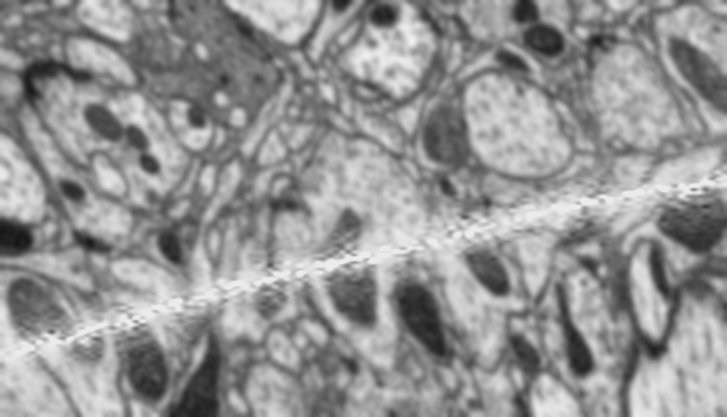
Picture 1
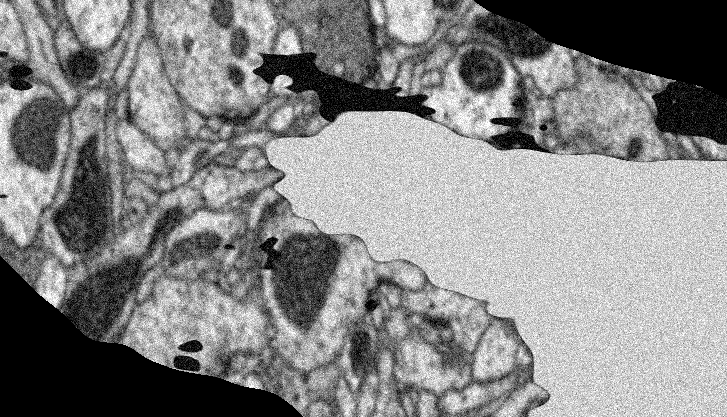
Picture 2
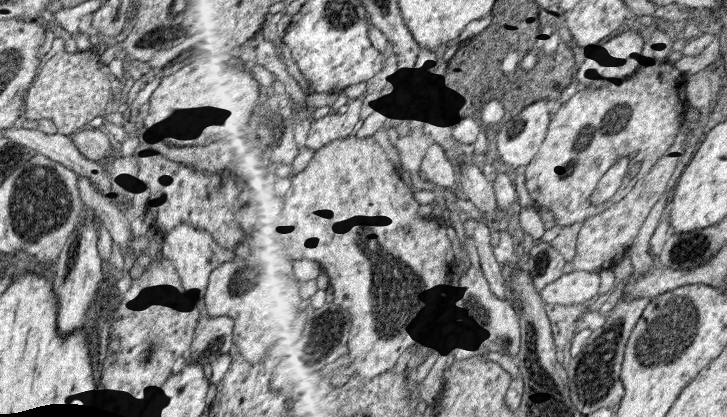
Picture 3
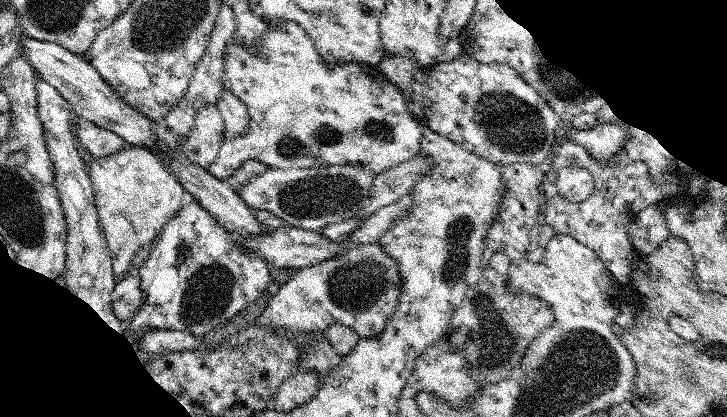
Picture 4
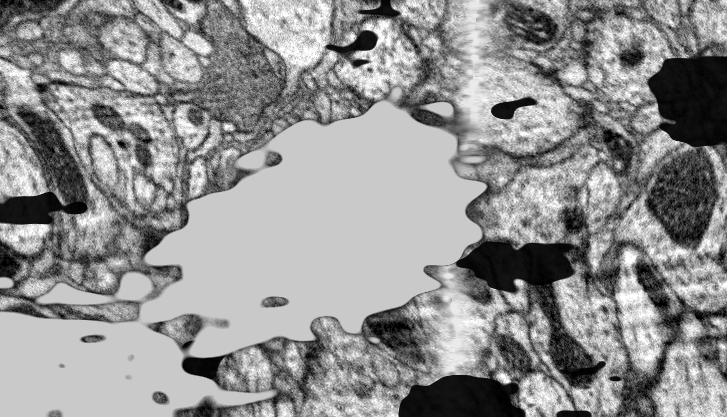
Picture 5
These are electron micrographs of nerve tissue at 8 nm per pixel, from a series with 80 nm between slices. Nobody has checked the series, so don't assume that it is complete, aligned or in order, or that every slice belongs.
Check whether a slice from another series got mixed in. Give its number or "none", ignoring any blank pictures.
4

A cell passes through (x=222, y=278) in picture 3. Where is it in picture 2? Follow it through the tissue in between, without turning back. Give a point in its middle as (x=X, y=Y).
(x=419, y=364)

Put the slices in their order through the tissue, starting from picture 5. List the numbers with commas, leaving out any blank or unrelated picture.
5, 1, 3, 2

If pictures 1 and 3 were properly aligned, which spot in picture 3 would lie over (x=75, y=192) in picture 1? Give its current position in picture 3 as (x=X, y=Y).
(x=647, y=193)

